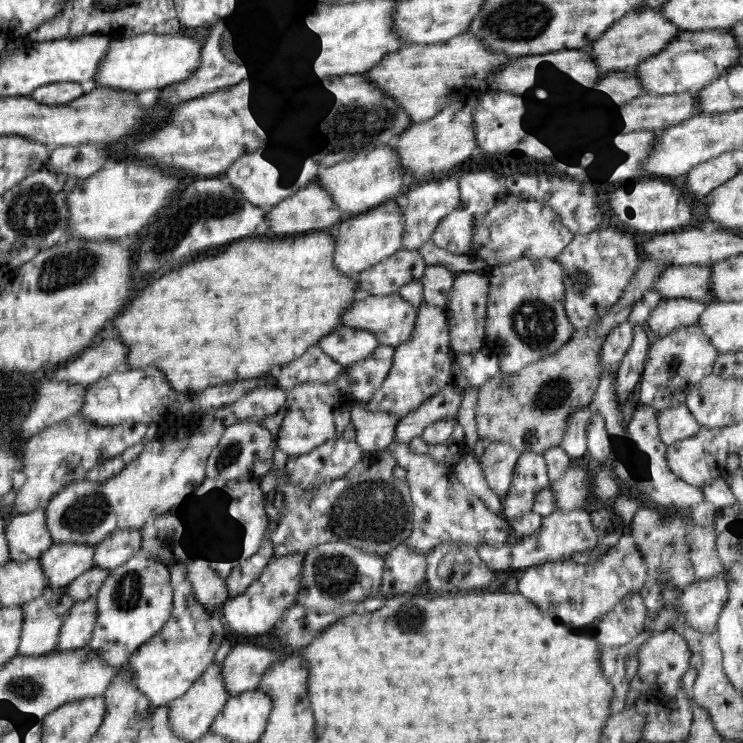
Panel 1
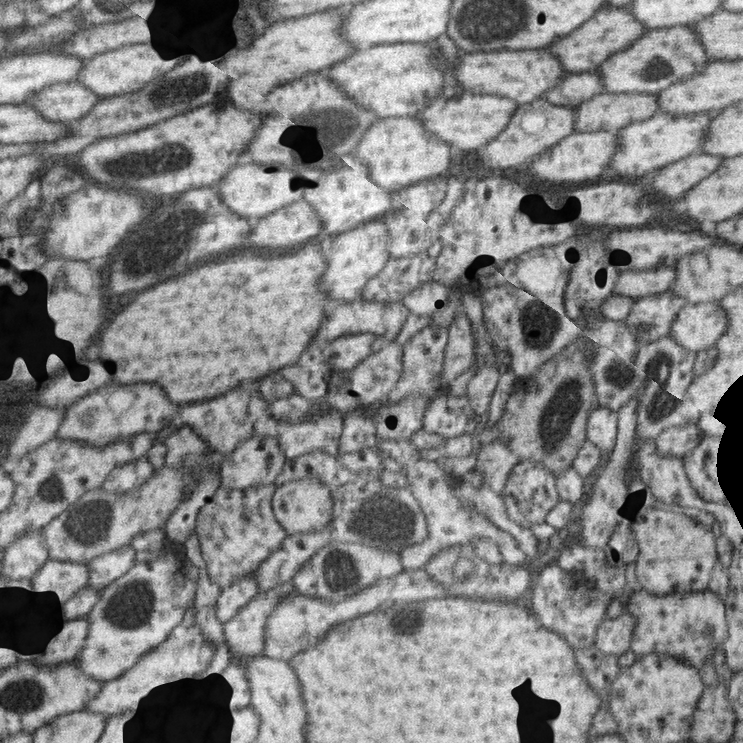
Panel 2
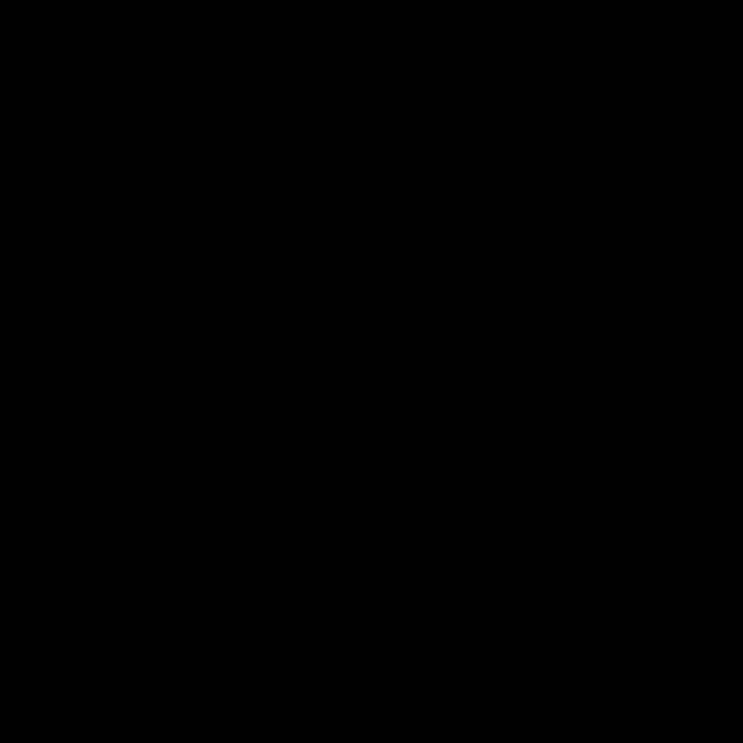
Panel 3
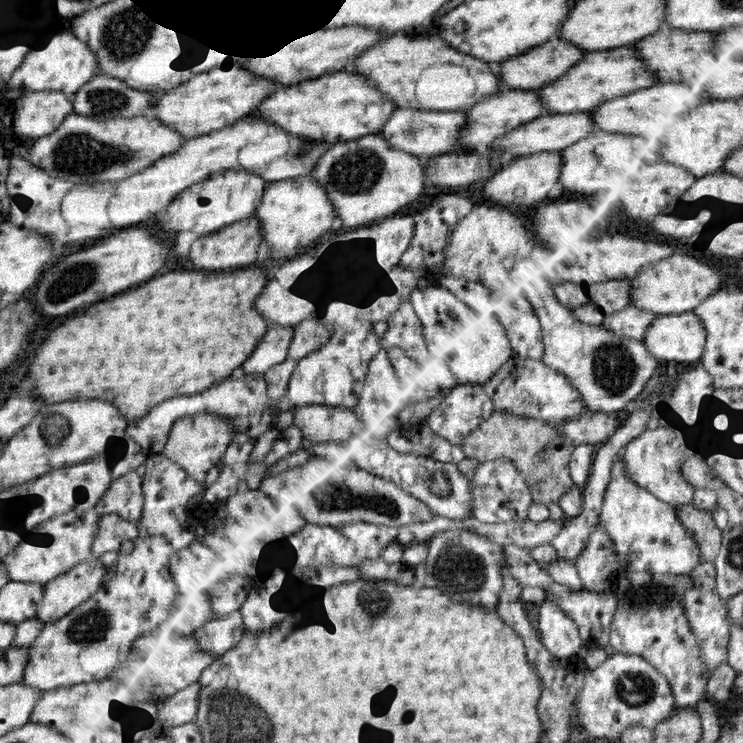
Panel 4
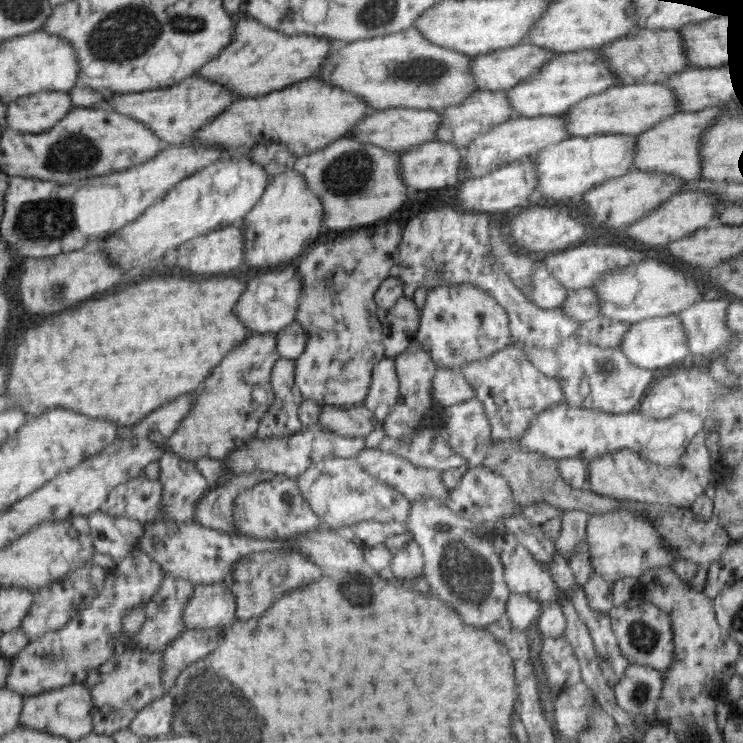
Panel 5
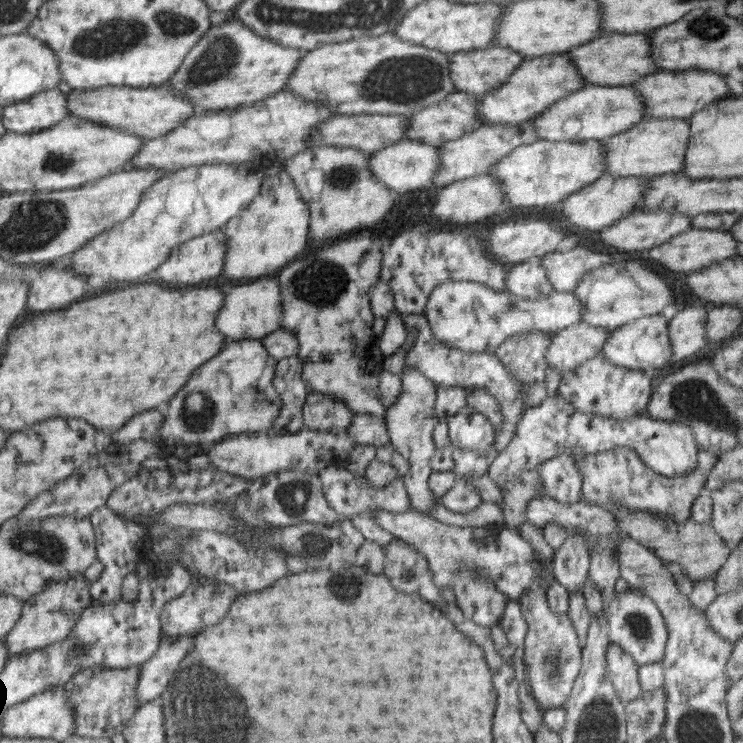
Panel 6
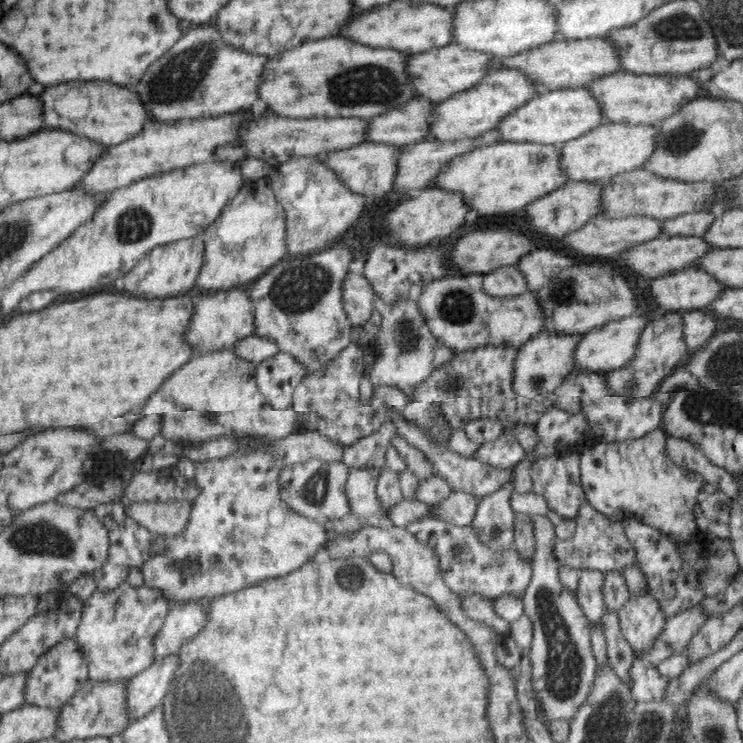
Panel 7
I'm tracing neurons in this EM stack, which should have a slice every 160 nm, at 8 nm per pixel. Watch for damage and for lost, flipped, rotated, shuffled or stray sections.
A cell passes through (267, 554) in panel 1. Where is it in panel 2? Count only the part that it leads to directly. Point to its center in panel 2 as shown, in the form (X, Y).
(234, 598)

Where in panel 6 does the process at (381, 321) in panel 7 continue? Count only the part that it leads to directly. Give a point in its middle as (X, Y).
(445, 366)

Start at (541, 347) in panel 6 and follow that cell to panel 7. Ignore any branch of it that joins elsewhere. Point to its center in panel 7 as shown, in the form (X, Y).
(478, 385)

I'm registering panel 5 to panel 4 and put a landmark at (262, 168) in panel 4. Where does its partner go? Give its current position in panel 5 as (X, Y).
(265, 165)

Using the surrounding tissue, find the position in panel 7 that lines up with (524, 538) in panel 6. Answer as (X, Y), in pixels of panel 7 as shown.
(535, 537)

